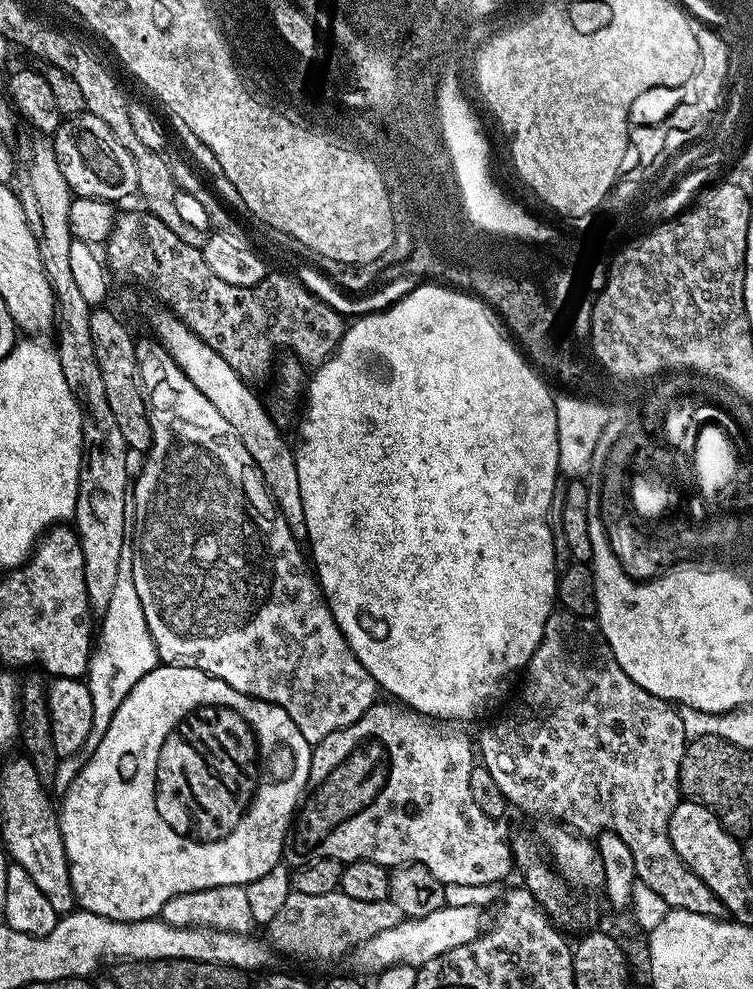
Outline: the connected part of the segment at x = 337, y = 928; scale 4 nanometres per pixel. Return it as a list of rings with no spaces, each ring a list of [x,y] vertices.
[[[292,890],[282,902],[282,910],[267,924],[266,940],[279,955],[281,952],[296,960],[340,960],[374,934],[390,930],[403,919],[402,910],[389,900],[358,902],[358,898],[346,898],[338,890],[313,896]]]

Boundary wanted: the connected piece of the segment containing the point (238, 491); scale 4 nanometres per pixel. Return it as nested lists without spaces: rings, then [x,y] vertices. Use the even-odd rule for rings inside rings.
[[[159,343],[139,345],[138,372],[141,377],[148,379],[152,388],[160,392],[168,392],[168,396],[160,394],[151,398],[153,408],[151,413],[152,447],[147,453],[148,465],[140,472],[140,477],[135,477],[134,492],[136,488],[136,537],[130,540],[130,556],[132,552],[132,588],[131,591],[142,602],[142,610],[146,614],[146,626],[152,635],[156,647],[156,655],[160,664],[173,664],[183,668],[197,668],[222,682],[226,686],[234,686],[242,694],[252,696],[255,700],[265,700],[268,704],[277,704],[302,730],[309,744],[315,746],[322,738],[334,734],[338,729],[358,722],[377,703],[378,685],[372,675],[361,666],[356,656],[348,648],[346,638],[341,634],[328,602],[324,599],[320,585],[314,579],[306,556],[300,553],[298,538],[292,532],[292,527],[286,523],[275,502],[272,501],[268,487],[264,484],[264,475],[256,468],[254,458],[246,450],[246,446],[232,432],[230,422],[210,406],[206,394],[202,394],[196,386],[186,378],[186,374],[174,362],[174,358],[164,351]]]

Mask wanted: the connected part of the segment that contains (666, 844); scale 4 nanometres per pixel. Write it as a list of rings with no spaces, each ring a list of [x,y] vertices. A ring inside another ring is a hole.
[[[554,610],[548,615],[548,621],[542,634],[542,642],[534,650],[523,676],[524,689],[520,692],[520,705],[509,716],[504,716],[501,720],[486,725],[480,732],[480,744],[478,740],[479,759],[485,770],[489,772],[490,777],[497,782],[498,790],[505,796],[507,803],[513,809],[514,807],[521,808],[524,812],[544,811],[546,815],[552,816],[548,818],[556,822],[563,822],[575,829],[577,833],[588,838],[595,837],[595,832],[600,832],[603,828],[609,828],[628,847],[628,852],[632,855],[632,864],[636,867],[635,875],[643,884],[650,886],[650,890],[658,893],[668,904],[669,909],[677,908],[678,910],[690,910],[690,914],[723,917],[725,915],[724,903],[712,893],[710,886],[706,886],[706,882],[702,882],[702,878],[698,878],[698,874],[694,874],[688,869],[682,862],[678,850],[674,850],[674,842],[670,842],[670,818],[682,799],[680,767],[682,766],[686,743],[686,733],[683,726],[684,716],[681,713],[676,713],[679,711],[669,701],[642,690],[642,686],[635,684],[624,673],[622,666],[618,666],[610,646],[605,644],[604,636],[600,632],[600,625],[596,623],[595,619],[570,614],[563,610]]]

